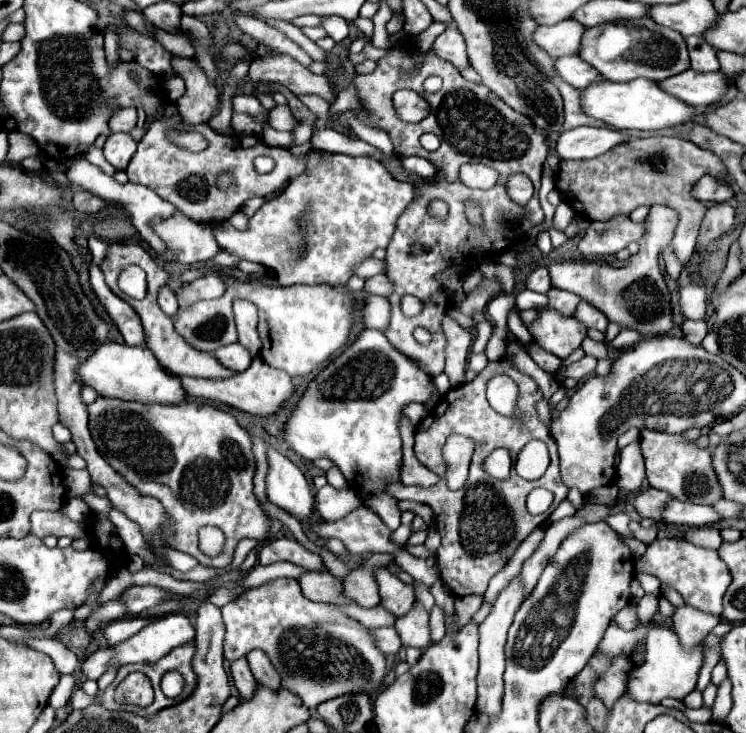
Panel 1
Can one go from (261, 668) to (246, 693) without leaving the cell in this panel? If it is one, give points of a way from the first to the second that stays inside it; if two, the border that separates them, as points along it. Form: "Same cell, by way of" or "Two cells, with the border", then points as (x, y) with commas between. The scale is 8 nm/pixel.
Two cells, with the border (246, 657), (248, 659), (252, 674), (256, 677), (257, 683), (259, 683), (259, 685)

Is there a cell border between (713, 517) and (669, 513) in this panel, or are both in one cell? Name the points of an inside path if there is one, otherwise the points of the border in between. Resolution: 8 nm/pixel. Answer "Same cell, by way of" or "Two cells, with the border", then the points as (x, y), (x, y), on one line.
Same cell, by way of (691, 516)

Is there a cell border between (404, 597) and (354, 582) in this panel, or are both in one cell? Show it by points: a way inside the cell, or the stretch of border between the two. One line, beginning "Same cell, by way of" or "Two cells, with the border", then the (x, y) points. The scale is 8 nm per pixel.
Two cells, with the border (381, 605), (379, 586), (377, 583), (377, 578), (375, 577), (375, 573), (377, 572), (377, 569), (387, 569)

